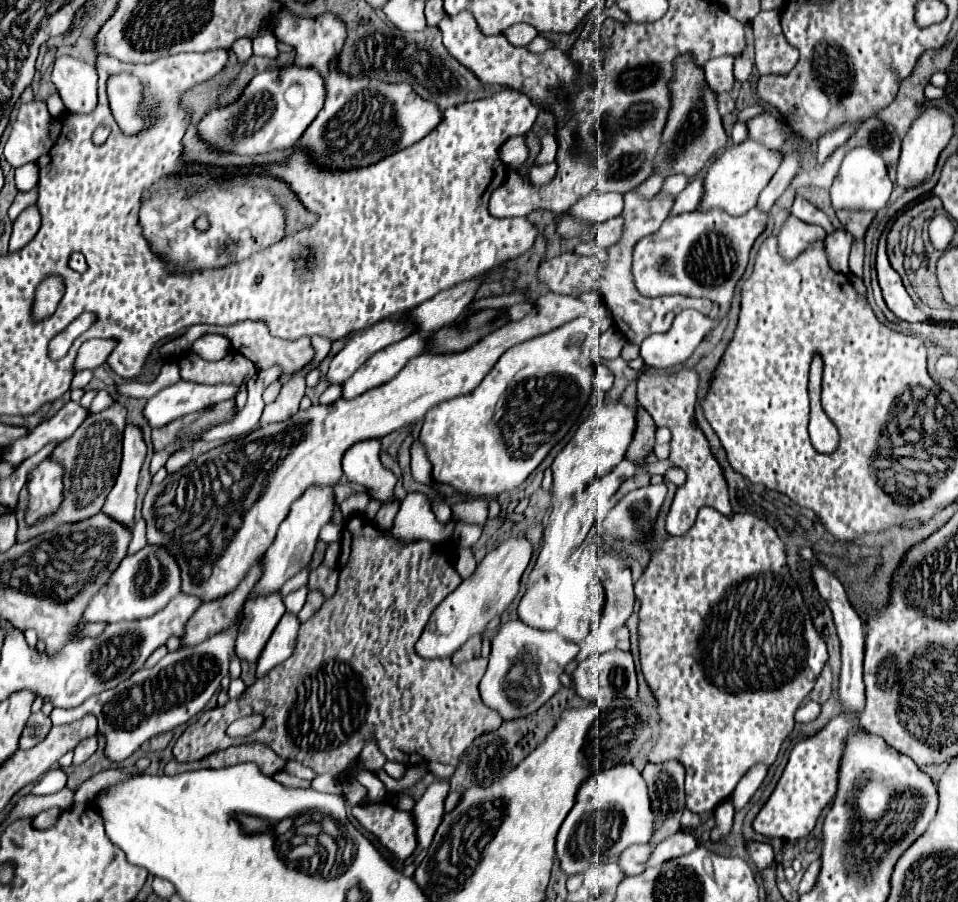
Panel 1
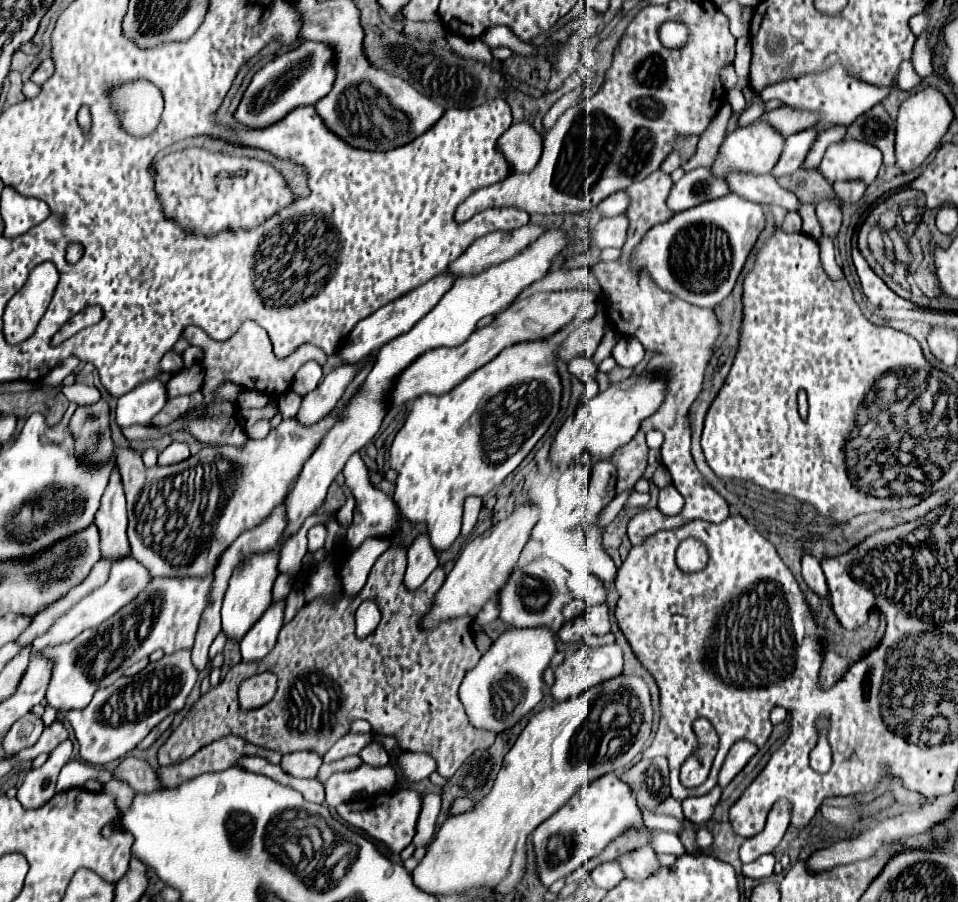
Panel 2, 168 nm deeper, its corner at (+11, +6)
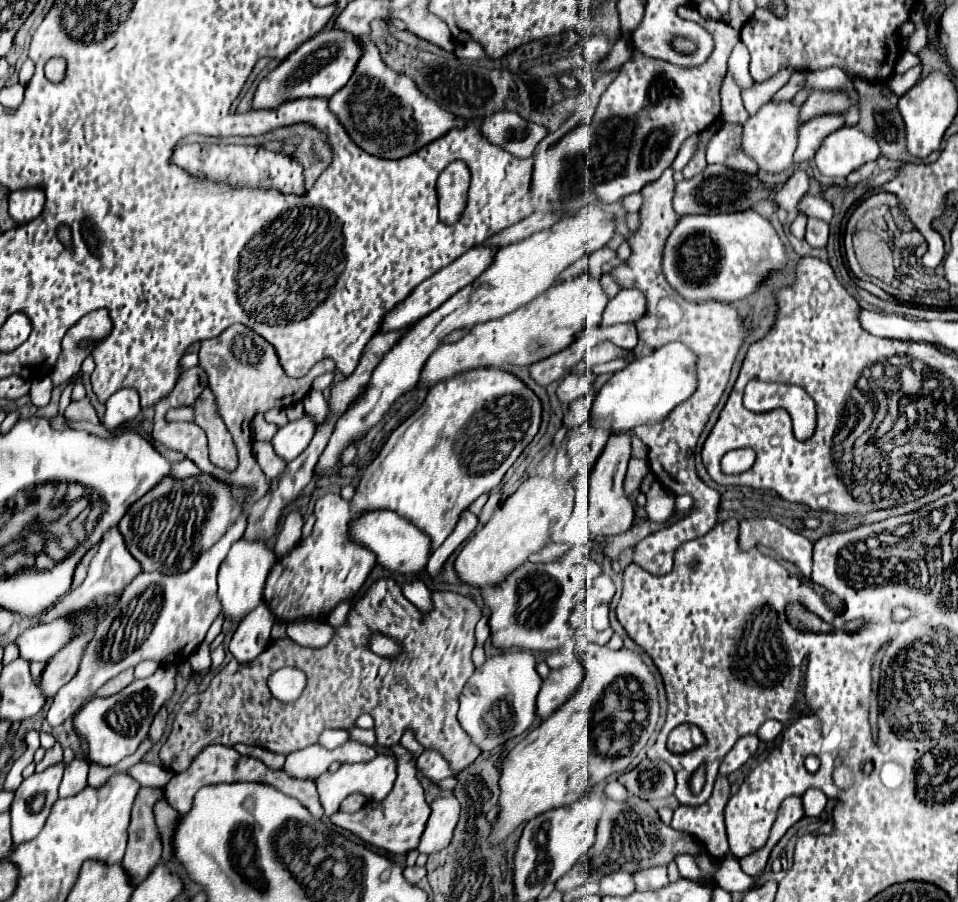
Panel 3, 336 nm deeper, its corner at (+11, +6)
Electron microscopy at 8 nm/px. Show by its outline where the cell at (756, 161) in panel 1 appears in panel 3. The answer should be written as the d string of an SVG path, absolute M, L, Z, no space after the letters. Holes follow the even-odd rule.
M767 102L755 116L749 116L749 120L743 126L741 136L741 150L753 158L761 170L769 174L777 174L787 170L793 164L793 152L797 146L797 106L791 102Z

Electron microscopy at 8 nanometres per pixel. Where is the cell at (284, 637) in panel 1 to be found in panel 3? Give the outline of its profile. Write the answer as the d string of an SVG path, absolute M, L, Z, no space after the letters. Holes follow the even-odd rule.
M265 602L257 606L251 614L247 614L239 622L233 634L233 640L229 644L229 650L235 656L235 660L245 664L257 658L257 654L261 654L261 650L265 650L265 646L269 646L271 642L273 624L275 624L275 618Z

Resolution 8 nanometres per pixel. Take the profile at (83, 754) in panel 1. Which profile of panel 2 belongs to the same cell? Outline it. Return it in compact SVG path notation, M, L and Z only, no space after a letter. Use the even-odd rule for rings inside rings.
M71 740L61 742L47 758L47 762L41 768L35 768L31 772L27 772L23 784L17 790L17 800L21 802L21 806L25 810L33 810L33 808L41 808L45 802L49 802L57 790L57 776L61 772L61 768L69 762L73 744Z

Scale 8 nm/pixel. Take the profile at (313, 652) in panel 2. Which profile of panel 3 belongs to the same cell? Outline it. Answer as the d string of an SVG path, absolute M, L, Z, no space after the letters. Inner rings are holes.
M379 578L367 588L363 598L353 602L347 622L341 628L335 628L335 634L327 646L307 648L299 646L291 638L281 638L273 640L271 646L265 652L261 652L253 662L237 664L237 660L231 660L219 674L215 674L205 692L195 694L183 702L173 722L173 730L159 752L163 766L175 772L183 772L189 768L195 756L209 744L233 746L241 742L287 756L295 750L313 746L319 740L321 732L327 728L353 728L355 720L367 712L375 720L379 746L399 744L403 732L409 728L425 750L441 752L443 758L449 762L451 770L459 772L467 768L481 754L481 748L475 746L471 738L461 730L457 722L457 710L459 710L459 694L469 676L475 672L471 652L475 648L475 624L479 622L483 612L473 600L453 592L433 590L431 600L433 608L429 612L421 612L401 594L401 588L393 578ZM373 630L397 640L401 644L401 652L395 658L375 656L367 646L369 632ZM281 666L301 668L307 676L307 686L303 694L297 698L297 702L283 704L275 700L267 688L267 678ZM213 714L219 714L217 724L211 724Z

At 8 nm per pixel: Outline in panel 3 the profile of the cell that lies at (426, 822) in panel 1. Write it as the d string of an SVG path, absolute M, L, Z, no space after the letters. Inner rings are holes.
M455 796L437 798L431 802L431 816L427 820L425 832L417 846L419 852L433 854L443 850L453 836L453 828L459 818L459 802Z

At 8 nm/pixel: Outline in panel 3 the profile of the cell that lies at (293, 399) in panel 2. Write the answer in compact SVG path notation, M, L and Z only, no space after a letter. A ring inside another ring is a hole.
M257 414L257 418L253 418L253 438L255 440L271 440L277 430L279 430L279 426L265 422L261 414Z

